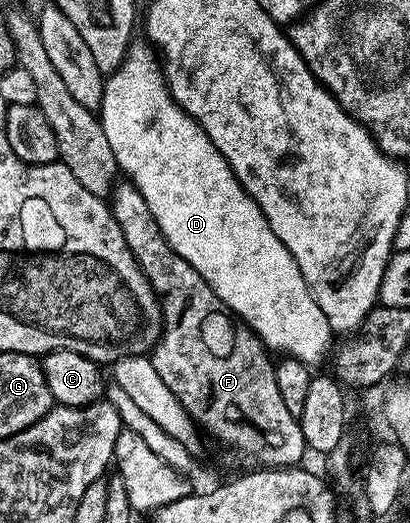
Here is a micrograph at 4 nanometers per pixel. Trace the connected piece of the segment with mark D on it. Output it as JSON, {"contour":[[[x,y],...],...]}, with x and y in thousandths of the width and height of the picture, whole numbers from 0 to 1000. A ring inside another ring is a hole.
{"contour":[[[324,76],[298,122],[283,138],[261,145],[239,222],[293,331],[312,337],[305,340],[341,367],[346,380],[356,380],[366,411],[376,411],[393,449],[415,465],[420,478],[444,488],[444,495],[454,495],[454,503],[463,503],[463,511],[502,533],[512,556],[551,579],[559,595],[598,614],[656,669],[676,667],[676,677],[724,683],[754,702],[771,702],[790,681],[793,688],[802,681],[815,639],[746,533],[737,533],[737,518],[717,488],[707,488],[698,465],[659,442],[649,411],[639,411],[629,388],[620,388],[590,350],[580,350],[541,289],[512,273],[512,258],[502,258],[488,237],[420,187],[400,157],[393,111],[359,76]]]}

